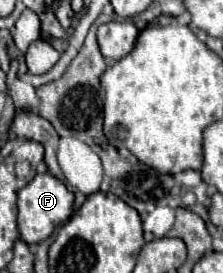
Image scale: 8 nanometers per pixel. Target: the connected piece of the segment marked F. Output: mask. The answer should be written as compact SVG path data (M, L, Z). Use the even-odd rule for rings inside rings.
M50 173L36 175L24 189L18 191L18 233L20 233L20 239L28 245L48 239L54 233L54 229L72 215L72 203L74 203L74 195L64 187L64 183L60 183Z

